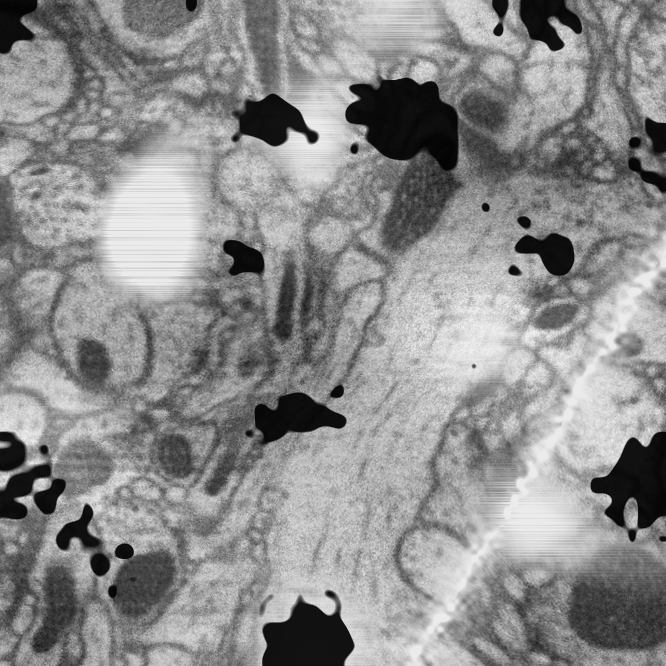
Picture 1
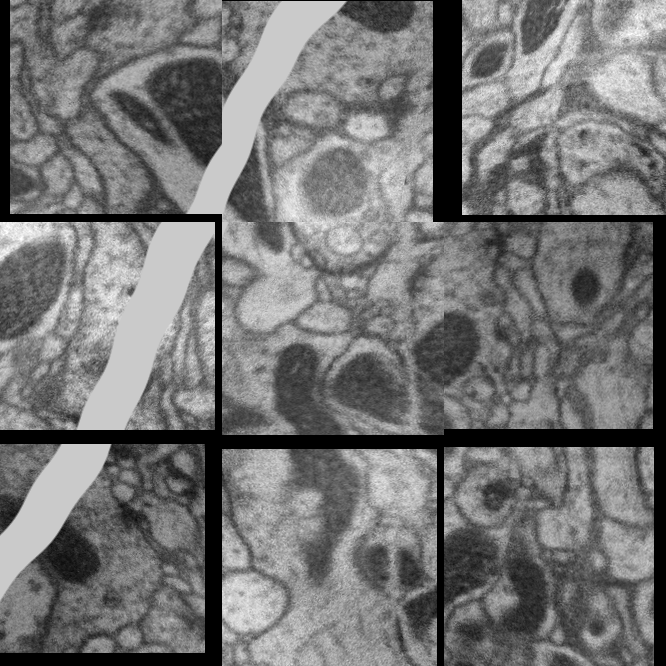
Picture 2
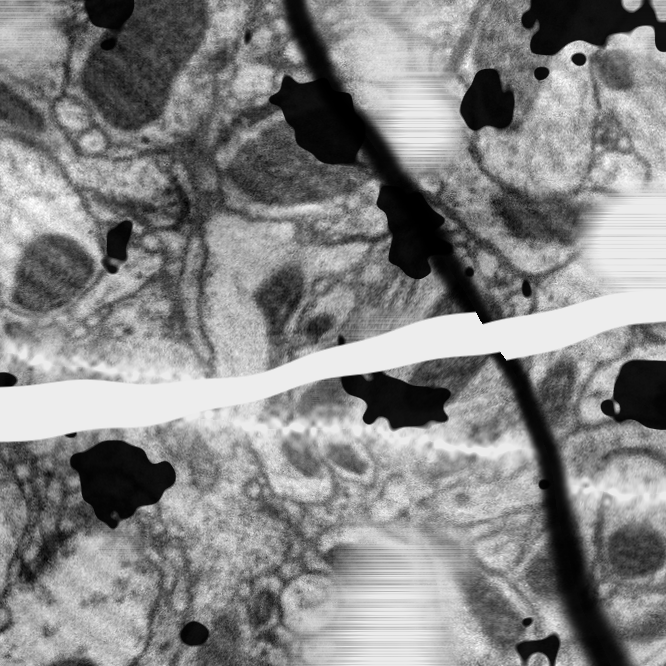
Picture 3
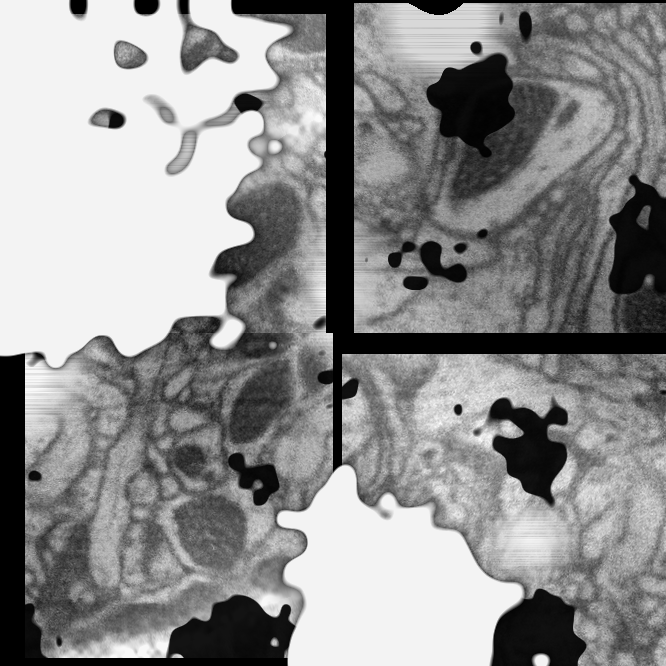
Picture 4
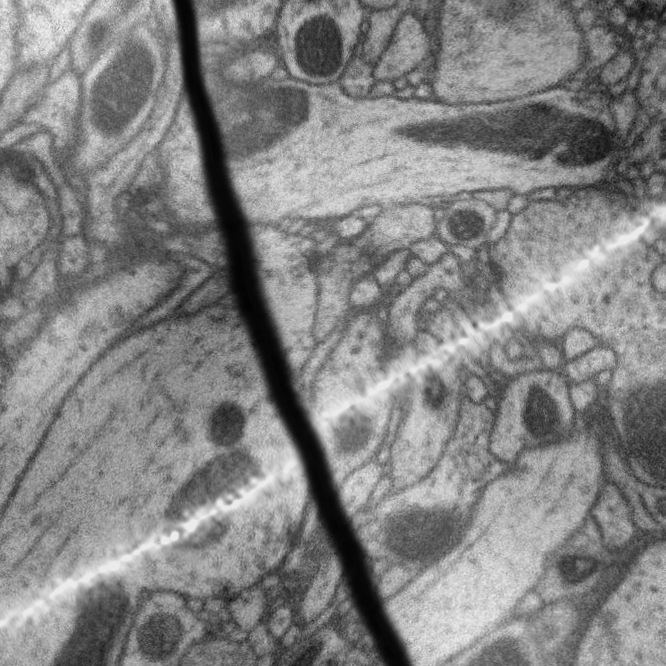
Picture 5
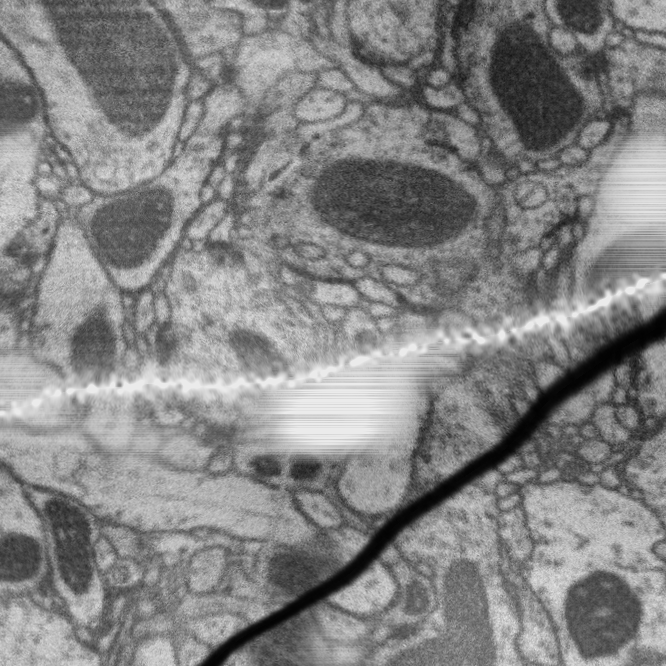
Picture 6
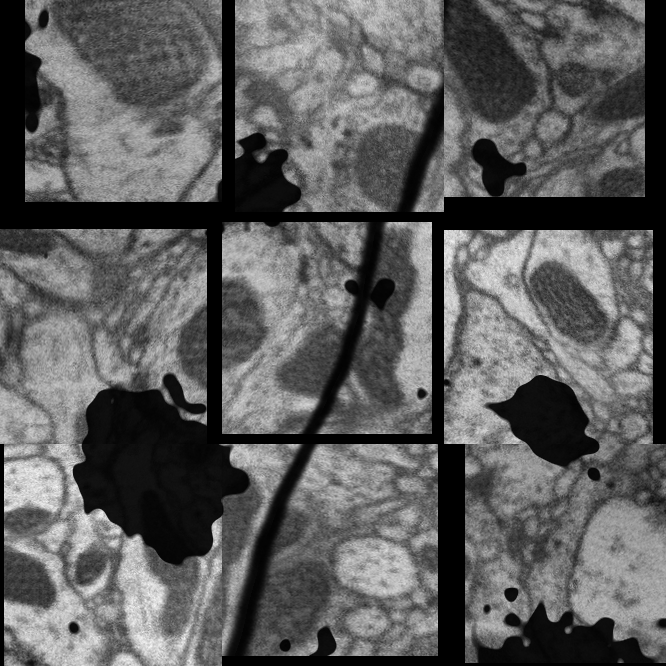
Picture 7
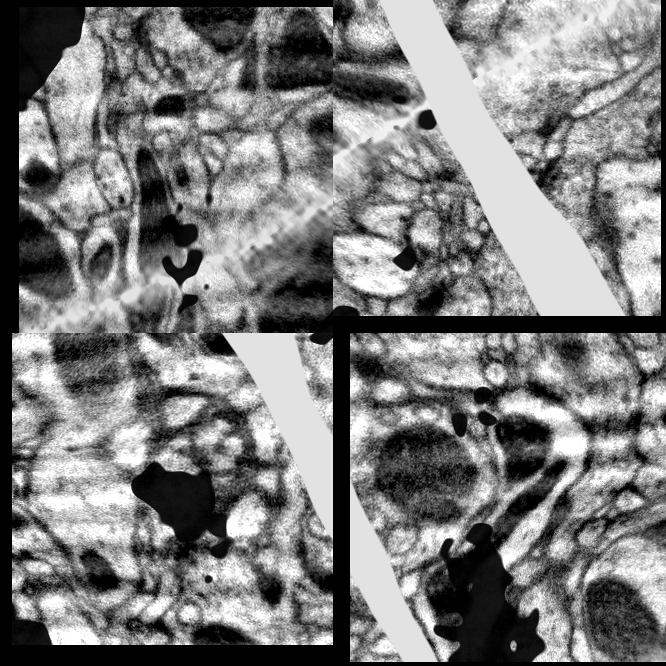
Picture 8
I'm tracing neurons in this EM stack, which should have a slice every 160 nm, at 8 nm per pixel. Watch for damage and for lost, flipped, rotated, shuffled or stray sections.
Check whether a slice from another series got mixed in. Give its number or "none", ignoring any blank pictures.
5

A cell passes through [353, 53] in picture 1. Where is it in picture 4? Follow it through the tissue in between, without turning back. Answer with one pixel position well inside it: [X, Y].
[390, 99]

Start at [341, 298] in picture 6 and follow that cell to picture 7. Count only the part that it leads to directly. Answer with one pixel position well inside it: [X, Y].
[408, 281]

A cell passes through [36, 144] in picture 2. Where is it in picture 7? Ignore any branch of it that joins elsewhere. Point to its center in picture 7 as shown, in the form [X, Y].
[552, 128]

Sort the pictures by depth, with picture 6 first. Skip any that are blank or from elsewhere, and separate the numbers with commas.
6, 3, 7, 8, 2, 4, 1

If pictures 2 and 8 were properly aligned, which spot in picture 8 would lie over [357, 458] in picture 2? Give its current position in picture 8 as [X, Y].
[295, 124]

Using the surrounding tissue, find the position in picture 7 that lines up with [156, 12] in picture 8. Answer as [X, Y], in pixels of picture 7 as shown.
[158, 362]

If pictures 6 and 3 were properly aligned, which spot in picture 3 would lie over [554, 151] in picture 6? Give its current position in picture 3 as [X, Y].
[128, 126]

